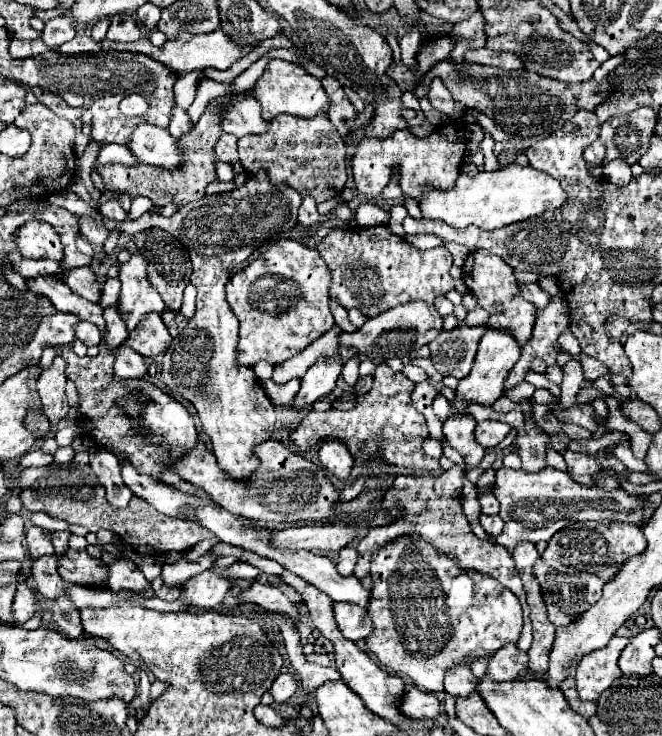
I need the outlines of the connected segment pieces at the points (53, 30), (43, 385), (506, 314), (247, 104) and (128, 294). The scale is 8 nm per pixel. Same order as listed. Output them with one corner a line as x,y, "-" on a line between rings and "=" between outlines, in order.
60,15
60,17
54,17
50,21
46,21
46,27
42,31
42,39
46,45
50,45
52,49
58,49
62,43
70,41
74,35
76,35
76,29
74,29
74,21
72,17
68,15
=
56,355
54,363
38,377
38,395
44,405
44,415
48,417
52,427
58,425
58,421
62,421
70,409
64,393
64,385
66,385
64,369
66,369
66,361
60,355
=
482,249
482,251
470,253
462,269
464,269
462,279
466,287
474,293
478,305
490,313
488,327
508,331
516,339
516,343
524,347
524,343
532,337
532,327
536,321
536,307
518,295
516,277
512,275
512,267
508,267
500,257
=
254,97
220,103
220,127
236,137
264,133
268,121
260,117
260,103
=
148,229
140,231
132,237
134,245
136,245
136,253
132,253
130,261
124,263
120,267
120,283
122,283
122,291
120,291
120,299
118,299
118,311
122,321
126,323
126,329
132,331
140,317
156,311
162,315
164,311
164,301
160,299
158,291
150,285
150,281
146,279
146,255
144,255
144,243
148,239

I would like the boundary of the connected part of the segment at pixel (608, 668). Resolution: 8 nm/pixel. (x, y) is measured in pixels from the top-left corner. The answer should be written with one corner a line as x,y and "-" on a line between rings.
614,635
606,647
582,657
582,661
576,667
576,685
582,701
598,701
600,693
622,675
618,667
618,657
626,645
626,637

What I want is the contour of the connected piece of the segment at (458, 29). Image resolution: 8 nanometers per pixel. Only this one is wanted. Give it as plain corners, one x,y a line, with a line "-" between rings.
480,10
474,13
472,17
453,25
452,32
461,35
466,40
474,39
484,27
484,19

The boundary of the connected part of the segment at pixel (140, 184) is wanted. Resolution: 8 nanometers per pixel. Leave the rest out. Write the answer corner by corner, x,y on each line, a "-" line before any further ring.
206,109
202,119
192,127
192,131
178,139
184,159
176,169
164,169
164,167
154,167
154,165
144,165
144,163
136,163
136,165
96,163
96,171
100,173
106,190
122,191
122,193
128,193
130,197
144,195
144,197
152,199
154,205
176,203
178,207
182,207
190,201
204,197
206,185
216,179
214,143
218,141
220,135
222,135
222,129
216,125
216,113
212,113
212,109

